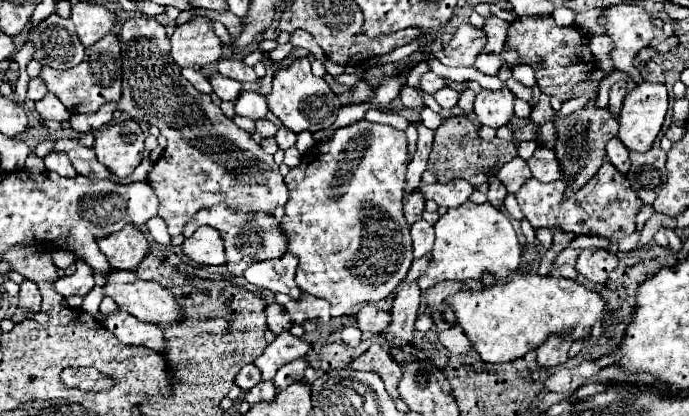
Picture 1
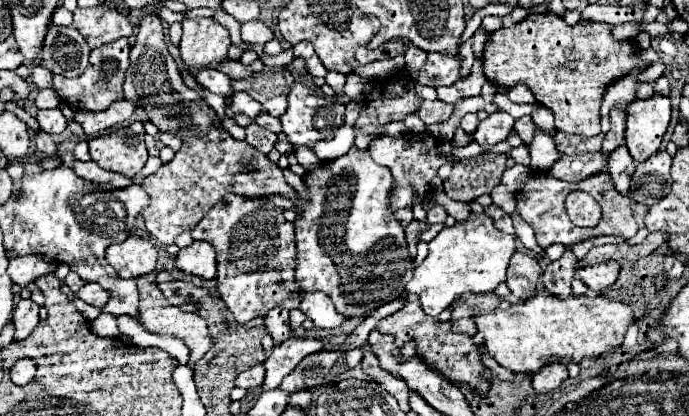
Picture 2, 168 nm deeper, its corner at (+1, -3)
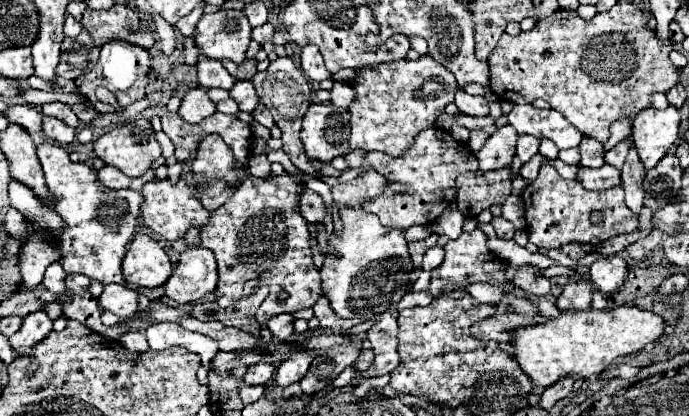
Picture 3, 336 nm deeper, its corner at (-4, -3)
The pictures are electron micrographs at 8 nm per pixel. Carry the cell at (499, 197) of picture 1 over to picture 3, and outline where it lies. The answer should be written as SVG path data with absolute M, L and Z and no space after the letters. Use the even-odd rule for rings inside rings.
M493 217L491 225L495 227L497 237L501 237L501 239L513 239L515 229L513 229L513 225L511 225L507 219L503 219L503 217Z

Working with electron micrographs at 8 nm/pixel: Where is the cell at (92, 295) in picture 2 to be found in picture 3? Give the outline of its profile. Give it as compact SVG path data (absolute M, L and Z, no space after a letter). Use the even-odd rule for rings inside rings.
M107 285L103 295L99 297L99 305L103 309L115 313L123 321L129 321L129 319L135 319L141 315L139 293L123 287L123 285Z

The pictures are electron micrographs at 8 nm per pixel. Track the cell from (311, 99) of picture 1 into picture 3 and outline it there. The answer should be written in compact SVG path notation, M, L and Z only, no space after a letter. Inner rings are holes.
M327 103L327 105L311 105L307 115L305 115L303 129L301 129L301 141L305 145L305 153L307 153L309 159L331 163L335 157L339 157L339 155L345 157L347 153L351 153L351 149L349 149L349 133L351 133L349 111L337 109L331 103Z

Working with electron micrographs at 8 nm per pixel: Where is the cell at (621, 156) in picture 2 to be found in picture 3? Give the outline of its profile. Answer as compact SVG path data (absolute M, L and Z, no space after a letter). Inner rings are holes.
M631 145L629 147L629 155L627 161L621 169L621 179L623 179L623 189L625 189L625 203L627 207L639 215L641 207L643 207L643 179L645 179L645 167L637 155L637 149Z

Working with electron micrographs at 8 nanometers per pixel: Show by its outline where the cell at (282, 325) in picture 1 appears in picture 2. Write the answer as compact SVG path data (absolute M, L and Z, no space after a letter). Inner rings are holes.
M274 307L264 317L264 323L266 323L266 329L272 335L274 343L282 343L284 339L292 337L292 329L290 329L290 323L288 323L288 309Z

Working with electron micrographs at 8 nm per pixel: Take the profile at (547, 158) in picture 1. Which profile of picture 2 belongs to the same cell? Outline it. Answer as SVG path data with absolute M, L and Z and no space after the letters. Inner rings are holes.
M586 153L560 155L560 159L548 169L548 175L554 175L562 181L580 181L600 171L606 171L606 157L602 153Z

